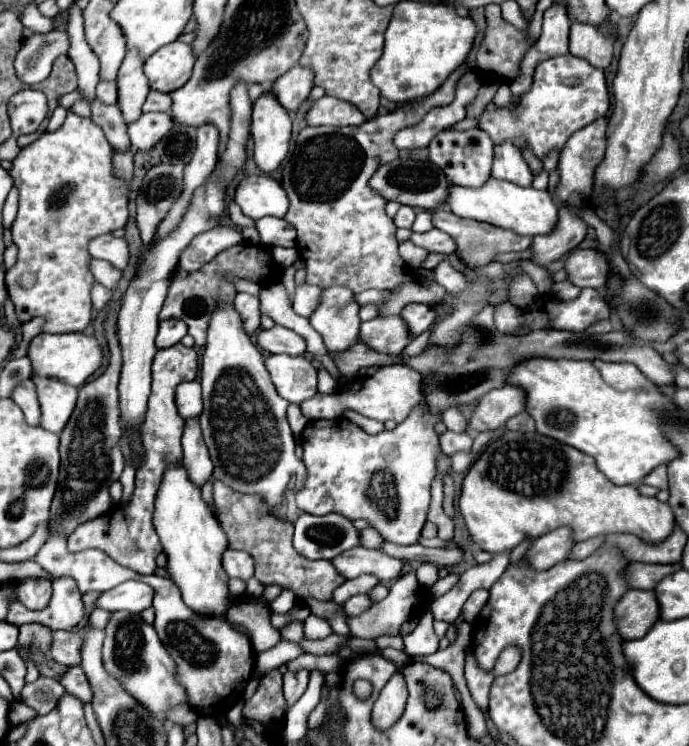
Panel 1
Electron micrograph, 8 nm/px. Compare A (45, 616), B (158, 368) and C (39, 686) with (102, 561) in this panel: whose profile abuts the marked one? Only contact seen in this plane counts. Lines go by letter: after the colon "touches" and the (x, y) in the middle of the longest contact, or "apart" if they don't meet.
A: touches (71, 577)
B: touches (101, 551)
C: apart

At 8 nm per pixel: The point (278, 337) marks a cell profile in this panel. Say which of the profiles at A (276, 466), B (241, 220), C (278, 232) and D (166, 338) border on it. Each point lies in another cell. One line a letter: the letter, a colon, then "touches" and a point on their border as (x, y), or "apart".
A: touches (260, 349)
B: apart
C: apart
D: apart

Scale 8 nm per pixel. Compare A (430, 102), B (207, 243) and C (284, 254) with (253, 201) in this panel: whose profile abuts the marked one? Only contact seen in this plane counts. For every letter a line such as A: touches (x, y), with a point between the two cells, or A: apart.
A: touches (286, 196)
B: apart
C: apart

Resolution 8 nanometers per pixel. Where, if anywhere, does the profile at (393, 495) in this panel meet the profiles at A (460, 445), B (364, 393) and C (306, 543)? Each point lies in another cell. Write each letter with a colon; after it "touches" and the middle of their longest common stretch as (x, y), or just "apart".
A: touches (439, 444)
B: touches (410, 413)
C: touches (329, 513)

